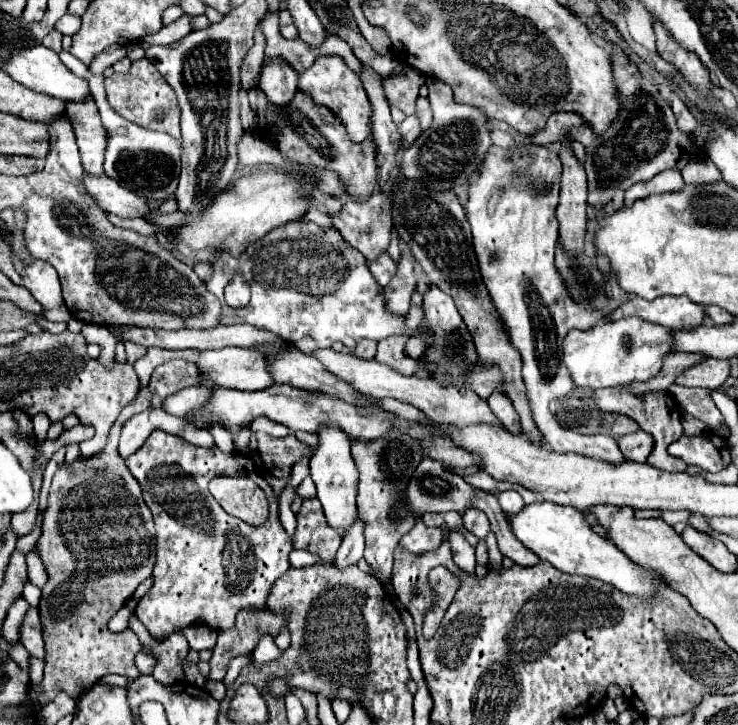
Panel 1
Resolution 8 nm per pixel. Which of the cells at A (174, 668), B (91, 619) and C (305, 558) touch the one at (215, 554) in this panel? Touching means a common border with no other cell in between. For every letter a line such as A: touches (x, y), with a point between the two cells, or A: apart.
A: touches (144, 625)
B: touches (152, 518)
C: touches (289, 557)

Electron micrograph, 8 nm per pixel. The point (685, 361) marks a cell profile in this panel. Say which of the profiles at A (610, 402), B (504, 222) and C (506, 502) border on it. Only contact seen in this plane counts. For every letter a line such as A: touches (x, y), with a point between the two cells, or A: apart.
A: touches (642, 393)
B: apart
C: apart

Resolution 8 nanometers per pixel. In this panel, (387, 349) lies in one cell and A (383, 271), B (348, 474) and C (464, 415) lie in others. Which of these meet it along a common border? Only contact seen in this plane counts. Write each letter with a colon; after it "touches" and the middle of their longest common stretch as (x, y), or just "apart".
A: apart
B: apart
C: touches (392, 367)

